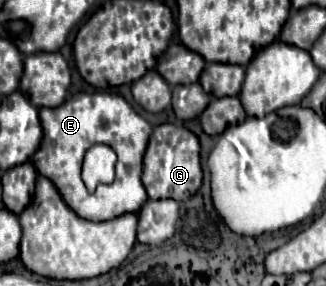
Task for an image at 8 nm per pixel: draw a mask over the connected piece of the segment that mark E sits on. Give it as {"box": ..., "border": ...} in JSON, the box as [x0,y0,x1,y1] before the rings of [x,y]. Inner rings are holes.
{"box":[32,93,152,221],"border":[[[78,93],[76,97],[68,99],[66,103],[54,109],[40,109],[40,123],[42,123],[42,143],[34,153],[32,161],[40,175],[48,177],[56,189],[60,191],[62,199],[84,219],[88,221],[108,221],[124,213],[138,213],[142,203],[146,203],[148,195],[140,181],[142,173],[142,157],[152,133],[152,127],[146,119],[142,119],[120,95],[112,93]],[[104,143],[110,145],[116,155],[116,179],[110,185],[100,185],[92,195],[86,191],[80,179],[82,159],[84,153],[94,145]]]}

